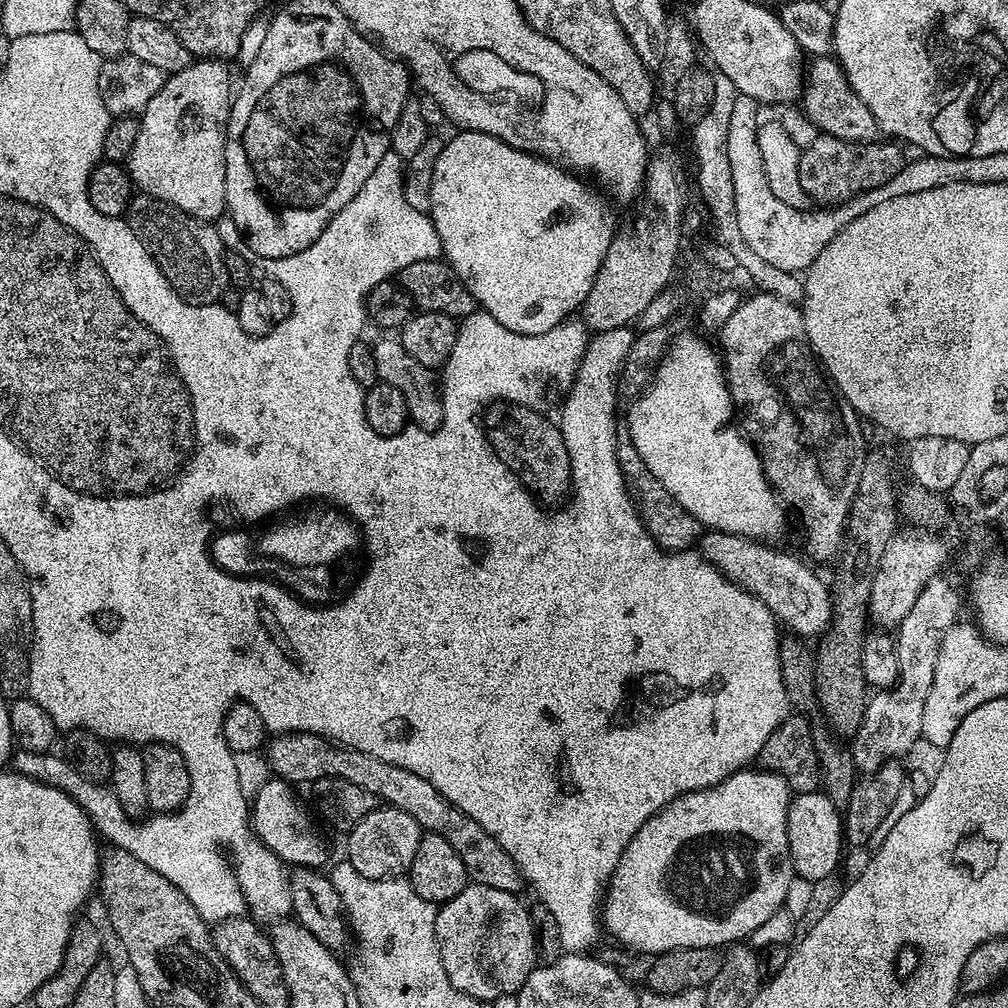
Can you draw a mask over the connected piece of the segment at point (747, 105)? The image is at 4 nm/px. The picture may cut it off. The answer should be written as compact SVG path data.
M737 94L730 127L726 130L726 155L730 158L730 182L738 230L746 240L746 246L750 246L762 262L770 262L770 266L778 266L778 270L800 274L812 265L814 258L818 258L818 254L822 254L822 250L826 250L828 243L843 229L840 211L835 206L820 206L815 209L817 212L812 212L786 206L774 198L774 190L770 190L770 182L766 182L766 169L762 167L762 153L758 147L762 116L756 111L758 105L754 98Z

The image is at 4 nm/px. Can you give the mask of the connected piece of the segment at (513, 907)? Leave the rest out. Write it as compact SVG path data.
M470 882L436 912L435 941L451 985L478 1002L519 993L535 968L536 943L529 907L515 893Z

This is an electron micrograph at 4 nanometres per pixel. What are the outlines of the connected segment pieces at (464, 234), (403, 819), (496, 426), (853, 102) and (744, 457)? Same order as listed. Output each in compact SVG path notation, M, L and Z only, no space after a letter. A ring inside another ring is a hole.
M467 130L457 133L434 162L434 187L430 189L430 215L434 230L438 230L443 259L470 290L477 305L498 318L506 330L528 335L553 330L567 321L590 294L610 242L616 237L618 219L604 205L605 197L595 187L587 188L585 181L567 168L543 156L531 156L490 134Z
M378 806L373 812L368 812L366 818L362 818L362 822L352 824L350 830L352 830L352 833L348 836L346 860L347 863L354 866L354 870L358 870L358 874L366 874L366 878L391 880L411 873L414 853L418 851L418 842L422 830L418 826L418 822L414 822L414 818L410 818L410 814L391 806Z
M493 403L486 412L486 424L487 420L489 424L486 435L494 454L498 454L500 461L520 479L533 497L541 505L556 506L569 495L572 467L559 423L551 424L544 414L543 411L524 405Z
M831 55L815 57L811 63L809 68L807 65L806 79L802 84L802 105L804 104L804 112L808 115L809 122L825 136L833 136L843 140L875 141L881 135L878 122L874 118L874 114L870 114L866 104L858 98L858 94L854 94L854 90L848 79L845 78L844 72L841 71L839 63Z
M677 335L673 339L668 351L664 353L664 359L656 367L656 373L652 376L652 380L644 387L644 391L632 401L630 407L627 409L627 412L629 411L628 425L626 425L628 438L634 446L638 458L646 466L648 473L705 529L714 532L729 532L735 536L746 536L749 540L772 542L775 541L775 536L780 536L784 532L784 512L786 513L786 508L766 478L764 464L760 460L759 452L756 451L756 445L747 436L742 434L739 427L731 428L728 425L731 420L734 420L732 395L728 389L728 380L724 376L721 353L713 345L712 348L700 336Z

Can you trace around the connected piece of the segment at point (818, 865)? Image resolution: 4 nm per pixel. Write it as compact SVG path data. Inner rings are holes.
M823 790L798 792L788 802L788 845L792 871L799 879L819 882L840 864L840 851L846 848L842 812Z

